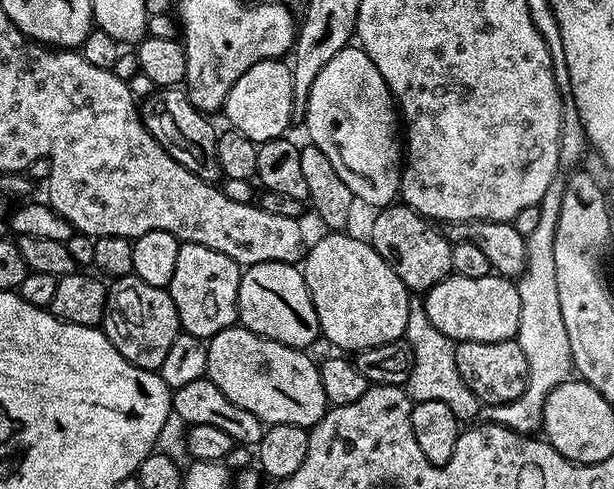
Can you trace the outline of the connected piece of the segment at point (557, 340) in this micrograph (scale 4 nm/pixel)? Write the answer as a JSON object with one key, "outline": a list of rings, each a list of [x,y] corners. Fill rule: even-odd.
{"outline":[[[558,175],[552,180],[550,187],[546,187],[546,195],[539,203],[538,224],[524,243],[526,247],[524,272],[516,281],[520,314],[514,340],[522,347],[522,355],[526,355],[528,386],[518,399],[505,405],[490,405],[486,409],[489,422],[505,425],[507,429],[513,429],[515,433],[521,435],[535,434],[541,428],[548,393],[569,380],[573,372],[570,339],[566,335],[566,323],[562,319],[562,307],[558,303],[558,275],[554,271],[554,235],[558,215],[562,211],[564,182],[565,178]]]}

